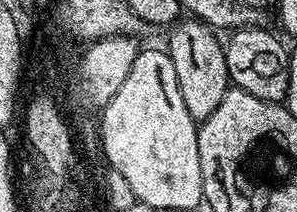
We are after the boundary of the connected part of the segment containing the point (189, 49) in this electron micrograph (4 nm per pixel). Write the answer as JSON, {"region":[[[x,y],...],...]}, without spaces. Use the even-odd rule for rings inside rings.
{"region":[[[191,17],[181,18],[167,35],[166,50],[170,61],[174,61],[174,73],[178,77],[178,89],[182,93],[182,101],[186,101],[190,117],[202,121],[210,117],[210,113],[218,107],[230,86],[224,43],[221,36],[211,27]]]}

